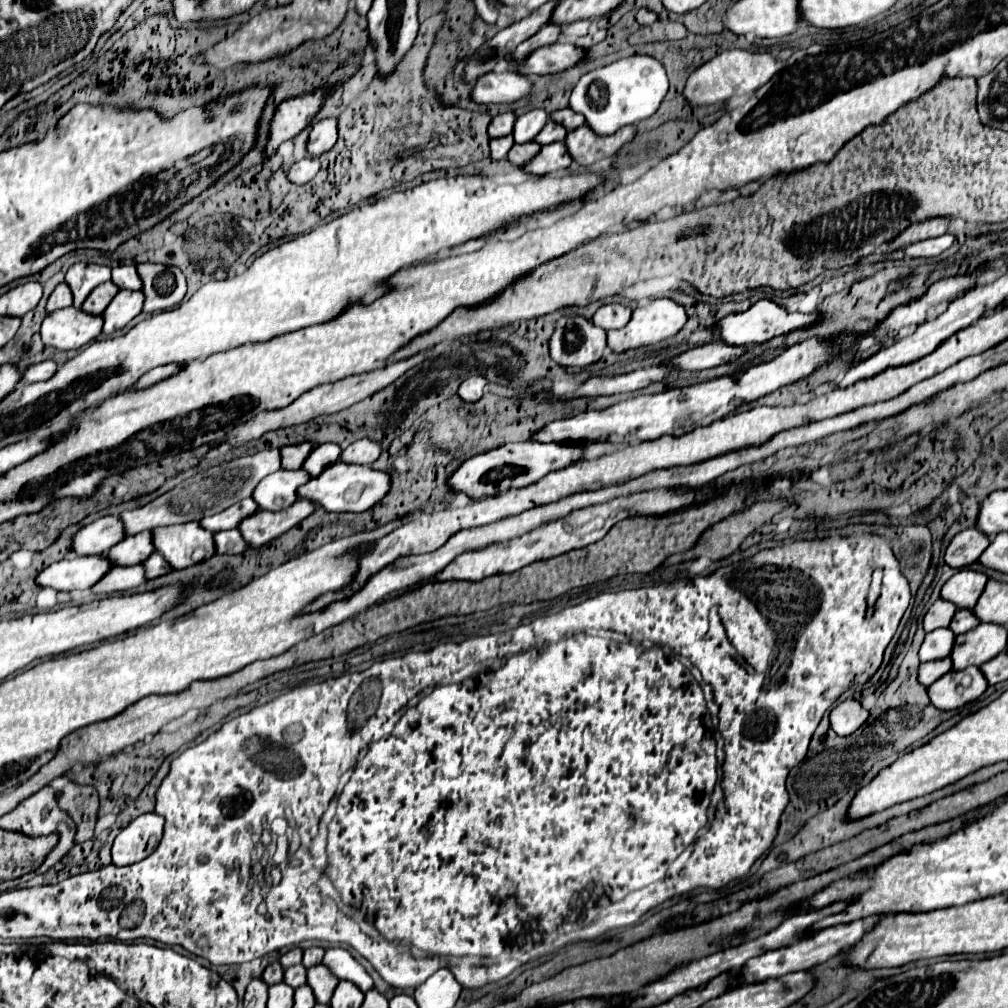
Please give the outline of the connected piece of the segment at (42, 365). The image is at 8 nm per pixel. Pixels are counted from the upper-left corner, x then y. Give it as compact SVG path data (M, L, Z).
M46 360L46 362L38 362L34 366L30 366L24 372L24 382L42 382L46 378L52 378L52 374L56 372L56 362L54 360Z

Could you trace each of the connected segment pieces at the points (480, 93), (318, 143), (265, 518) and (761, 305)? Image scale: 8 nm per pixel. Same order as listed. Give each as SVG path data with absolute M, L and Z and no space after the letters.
M496 66L474 82L470 100L476 104L510 104L524 98L530 90L532 82L526 76L510 72L504 66Z
M324 118L312 126L310 140L308 140L308 154L312 158L318 158L320 154L324 154L336 144L336 138L338 138L336 124L338 124L336 118Z
M298 498L288 510L280 510L280 512L258 510L256 514L242 520L242 524L238 528L244 536L244 540L252 548L260 548L260 546L272 542L274 538L282 536L284 532L288 532L296 524L300 524L314 510L316 510L316 504L312 500Z
M760 300L756 302L750 310L740 312L740 314L730 314L724 320L720 320L720 332L722 338L728 344L740 344L740 346L748 346L748 344L760 344L760 342L768 342L776 336L788 334L792 330L800 330L800 328L808 328L814 322L820 322L820 314L812 312L812 314L802 314L802 312L788 312L786 308L774 304L772 300Z

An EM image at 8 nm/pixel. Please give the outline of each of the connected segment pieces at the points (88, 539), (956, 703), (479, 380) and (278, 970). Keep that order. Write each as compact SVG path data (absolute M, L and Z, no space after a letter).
M102 516L96 522L84 526L74 536L74 552L78 556L90 556L90 554L108 554L112 546L122 542L126 538L124 524L120 522L120 516Z
M970 666L966 670L950 670L944 674L928 688L928 696L936 708L956 710L968 702L974 702L986 688L988 682L980 668Z
M470 376L468 380L464 380L458 388L458 396L464 402L478 402L484 394L484 386L486 386L486 378L484 376Z
M278 960L272 962L270 966L266 966L266 970L262 972L262 980L264 980L266 984L278 984L282 978L284 978L284 968L280 966Z

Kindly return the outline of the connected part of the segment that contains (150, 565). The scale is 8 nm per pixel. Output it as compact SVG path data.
M154 552L154 554L144 562L144 566L146 566L146 578L148 578L148 580L172 572L172 566L168 566L168 562L164 562L162 554L158 554L158 552Z

